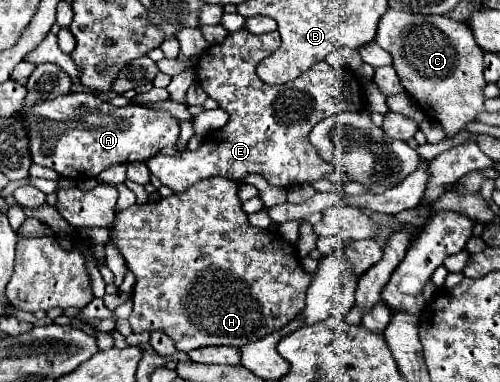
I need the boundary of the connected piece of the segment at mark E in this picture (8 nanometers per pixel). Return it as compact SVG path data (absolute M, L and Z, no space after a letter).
M238 30L238 32L228 34L224 42L212 44L208 50L204 50L200 54L198 68L196 68L198 84L204 88L204 92L210 98L214 98L220 104L220 108L224 112L230 114L230 120L224 128L206 136L206 140L202 142L202 146L196 152L176 152L174 156L156 154L154 158L150 158L146 162L146 166L150 168L150 172L154 176L160 178L160 182L164 186L168 186L172 192L178 194L178 192L184 192L194 182L212 178L212 176L224 176L224 178L242 182L248 174L262 174L270 184L290 188L294 184L308 184L312 180L320 180L328 172L332 172L334 164L326 164L324 160L320 160L320 156L316 154L316 150L312 150L312 144L308 142L308 134L314 128L314 124L318 124L320 120L324 120L332 114L346 112L346 110L360 110L362 108L362 88L360 88L362 82L358 84L358 80L354 80L352 76L348 80L342 78L340 70L330 66L324 60L324 62L316 62L308 72L304 72L302 76L298 76L292 82L268 86L258 78L256 66L266 56L270 56L278 46L280 46L278 32L254 36L246 30Z

